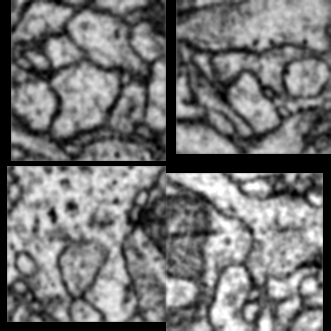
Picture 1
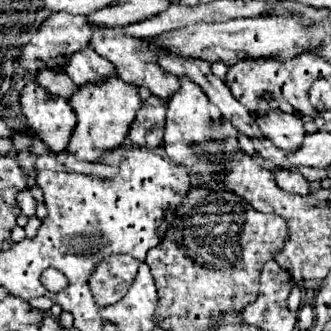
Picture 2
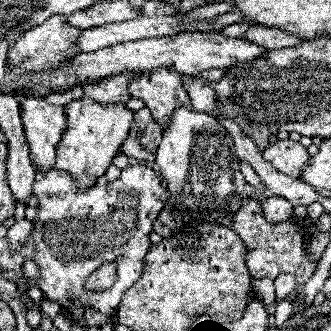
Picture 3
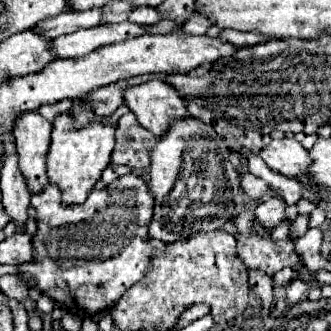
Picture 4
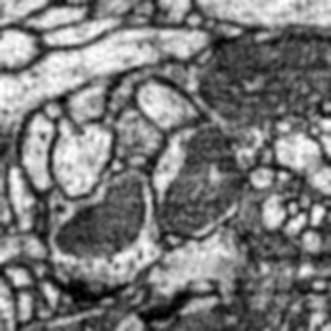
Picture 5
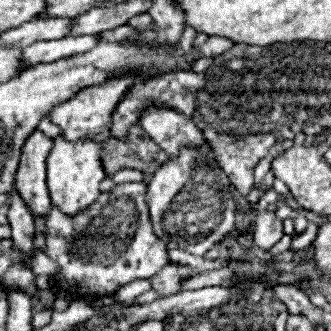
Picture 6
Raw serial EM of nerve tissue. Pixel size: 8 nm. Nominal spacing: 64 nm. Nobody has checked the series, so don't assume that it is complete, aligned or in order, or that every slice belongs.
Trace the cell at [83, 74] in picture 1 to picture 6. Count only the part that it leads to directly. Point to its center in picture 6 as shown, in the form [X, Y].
[74, 169]

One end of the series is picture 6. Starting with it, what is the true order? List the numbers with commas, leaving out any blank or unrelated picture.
6, 5, 4, 3, 2, 1

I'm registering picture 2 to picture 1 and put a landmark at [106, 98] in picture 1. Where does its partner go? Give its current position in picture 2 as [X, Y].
[125, 107]

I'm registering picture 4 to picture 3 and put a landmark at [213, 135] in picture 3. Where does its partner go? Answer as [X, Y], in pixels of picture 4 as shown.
[203, 134]

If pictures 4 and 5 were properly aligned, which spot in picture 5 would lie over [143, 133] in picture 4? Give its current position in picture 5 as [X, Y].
[147, 123]

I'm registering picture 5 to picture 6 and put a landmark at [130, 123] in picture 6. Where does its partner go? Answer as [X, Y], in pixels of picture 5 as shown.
[133, 113]

